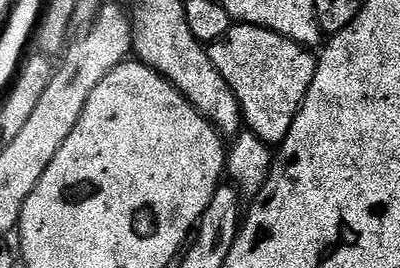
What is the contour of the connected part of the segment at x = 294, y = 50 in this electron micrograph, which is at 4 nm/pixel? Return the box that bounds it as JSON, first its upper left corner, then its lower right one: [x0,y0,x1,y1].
[209,24,318,148]

